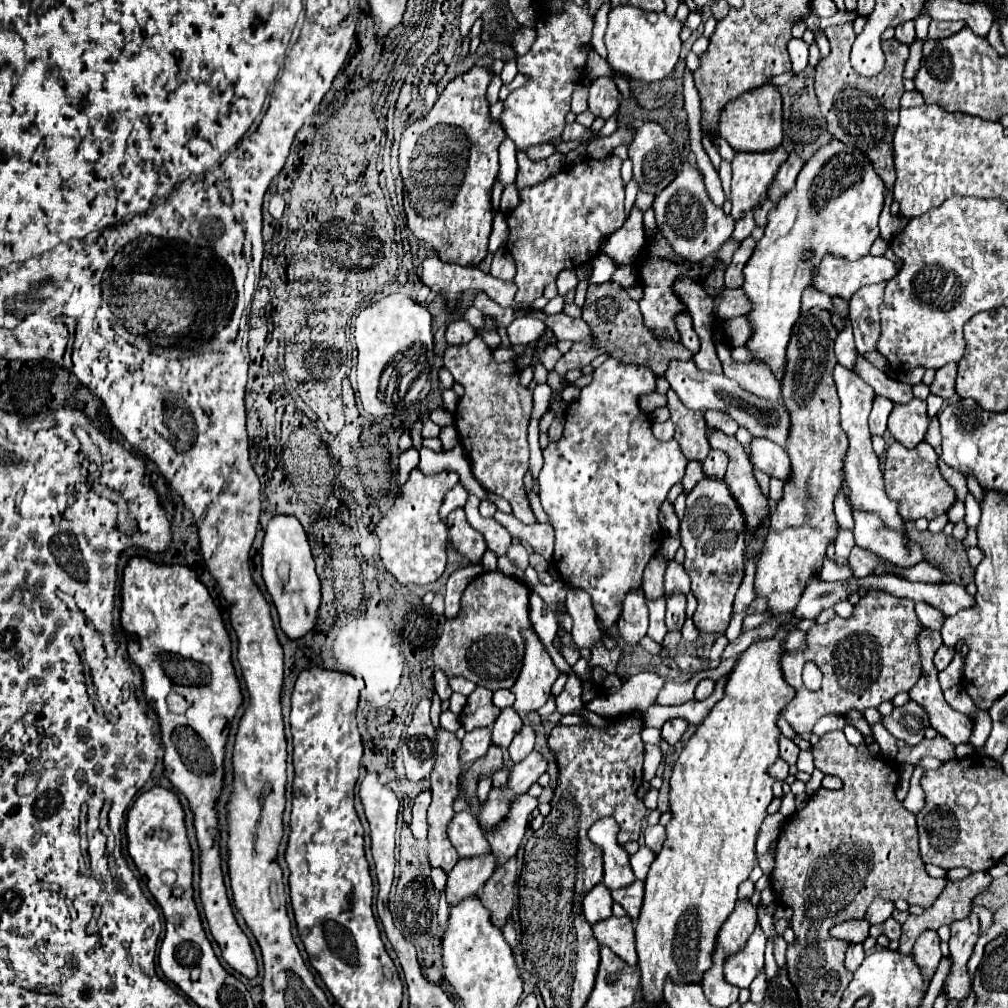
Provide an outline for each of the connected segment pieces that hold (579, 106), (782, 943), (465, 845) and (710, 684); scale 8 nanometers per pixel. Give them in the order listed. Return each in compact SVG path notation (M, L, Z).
M579 83L575 85L573 89L573 99L571 99L571 111L575 115L583 113L587 109L587 85L585 83Z
M782 936L774 939L773 955L779 969L785 967L787 948L788 948L788 943L783 939Z
M469 811L455 813L451 825L447 827L447 837L461 857L475 857L489 851L483 829Z
M703 679L703 681L697 685L697 689L695 689L695 699L697 699L697 701L703 701L703 699L707 699L713 691L715 691L715 681L713 681L713 679Z

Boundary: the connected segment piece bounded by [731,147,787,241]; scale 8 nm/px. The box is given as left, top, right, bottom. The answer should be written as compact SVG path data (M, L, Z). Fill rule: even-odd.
M783 147L775 149L775 151L767 151L767 153L737 153L731 167L733 167L733 179L731 179L731 203L733 203L733 211L731 217L735 219L735 231L733 231L733 239L735 241L743 241L751 235L751 231L755 229L755 221L753 221L753 209L767 199L767 191L771 181L775 179L775 173L779 171L779 165L783 165L783 161L787 161L787 153Z

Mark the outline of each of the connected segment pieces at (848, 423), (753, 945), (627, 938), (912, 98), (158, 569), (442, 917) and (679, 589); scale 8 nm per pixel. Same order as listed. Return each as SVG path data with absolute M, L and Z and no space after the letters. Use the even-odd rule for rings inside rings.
M843 365L835 367L835 383L837 383L837 393L841 399L841 427L847 433L849 439L849 451L845 457L845 485L849 487L849 499L853 503L853 507L857 511L867 511L873 513L881 519L881 523L897 533L903 533L905 539L909 539L907 529L905 529L905 521L899 515L899 501L889 499L885 493L885 481L883 481L883 473L879 467L879 459L871 447L871 433L867 427L867 417L871 413L871 405L875 399L875 391L871 385L867 385L861 377L857 377L853 371L849 371Z
M755 927L745 949L725 961L725 979L737 985L739 989L749 987L759 969L763 967L765 943L767 943L765 933L761 931L761 927Z
M609 917L597 925L593 925L595 939L599 945L609 947L615 955L619 955L627 965L637 969L637 951L635 951L635 933L633 921L625 917Z
M917 89L905 91L901 97L901 107L915 107L915 105L923 105L923 95Z
M131 557L123 569L123 583L121 583L121 625L127 629L127 637L131 641L127 643L127 651L133 663L139 665L143 673L143 693L145 701L153 707L153 711L159 717L159 729L161 729L161 743L165 749L163 755L163 767L165 777L173 783L177 791L181 791L189 807L193 811L193 825L199 845L199 857L201 857L201 903L203 911L211 929L213 939L219 943L223 951L223 959L241 975L253 979L257 975L257 961L251 951L247 935L237 925L237 919L233 915L231 903L225 893L223 873L221 873L221 857L219 857L219 845L215 845L217 837L217 817L215 817L215 799L223 785L223 757L225 757L225 741L227 741L227 723L235 715L237 707L243 701L239 681L235 677L233 665L231 665L231 641L225 631L223 619L219 609L215 607L213 599L209 597L207 587L199 581L197 573L187 565L167 565L167 563L155 563L149 557ZM167 693L179 693L183 695L191 707L183 715L173 715L167 709L165 697Z
M444 890L440 893L439 908L437 911L437 917L440 927L445 930L447 920L449 917L449 906L446 901L446 895Z
M669 561L669 567L664 576L664 589L667 595L671 595L671 593L687 595L689 593L689 575L675 561Z

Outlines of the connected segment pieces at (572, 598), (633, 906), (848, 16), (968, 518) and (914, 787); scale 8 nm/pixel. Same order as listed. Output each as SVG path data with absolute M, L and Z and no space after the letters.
M579 589L567 591L567 613L573 621L571 637L579 649L591 649L601 641L603 633L597 625L597 615L591 607L591 597Z
M633 881L629 887L611 891L613 901L617 901L633 921L637 921L641 905L643 905L643 881Z
M839 11L832 17L821 18L820 24L819 24L819 31L823 31L825 27L828 27L830 25L840 25L840 24L852 23L855 21L857 17L858 17L858 14L856 11L850 11L850 12Z
M967 495L967 499L965 499L965 523L969 527L977 529L979 519L981 519L981 507L977 505L977 501L971 495Z
M917 767L915 773L913 773L913 777L911 777L911 789L909 789L909 793L907 793L905 801L903 801L903 805L905 805L913 815L917 815L917 813L923 809L923 803L925 803L925 793L923 793L923 789L921 789L921 785L919 785L919 777L921 777L921 775L923 775L923 769Z

